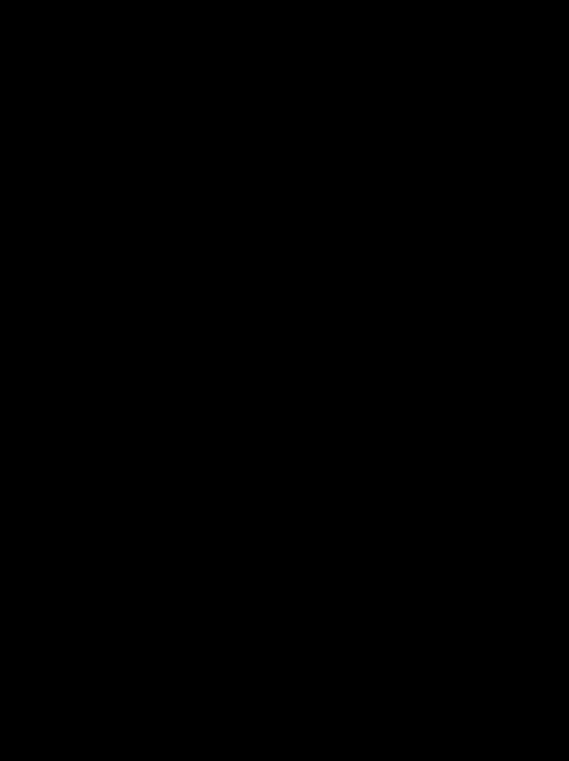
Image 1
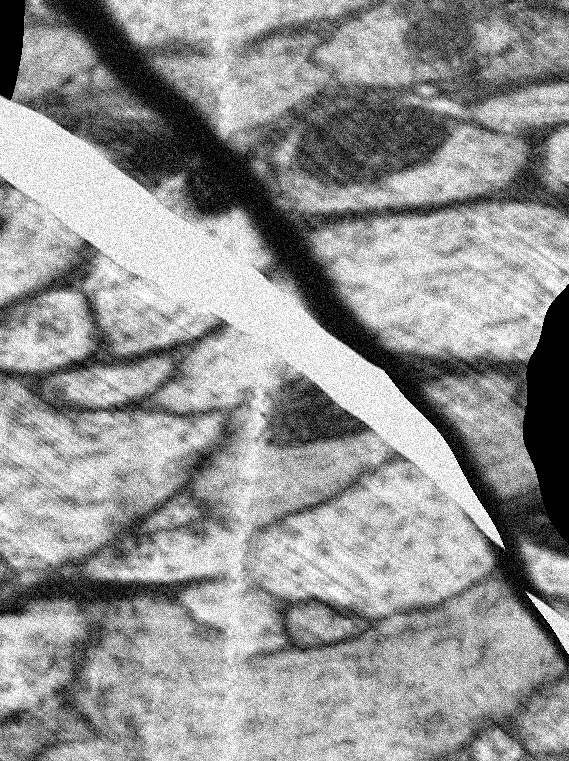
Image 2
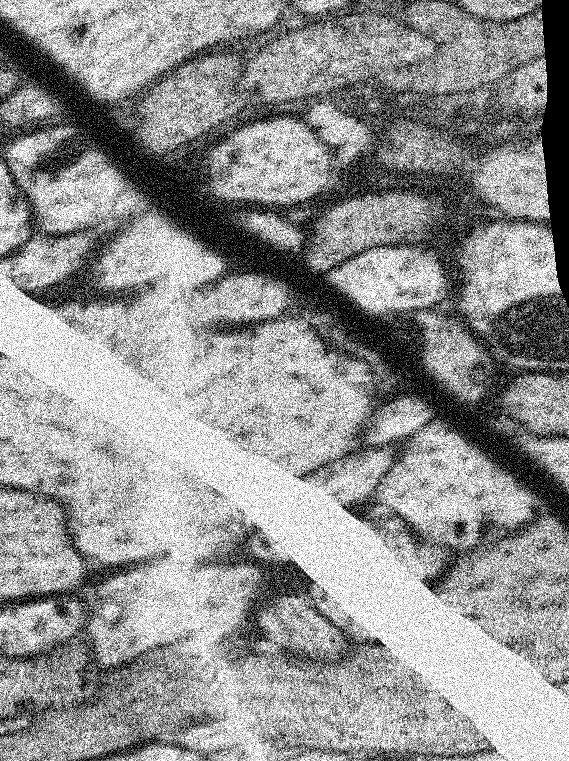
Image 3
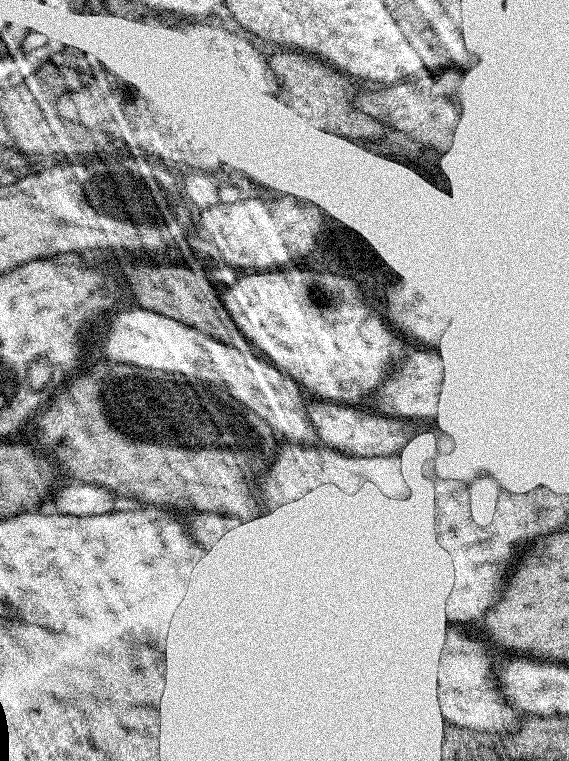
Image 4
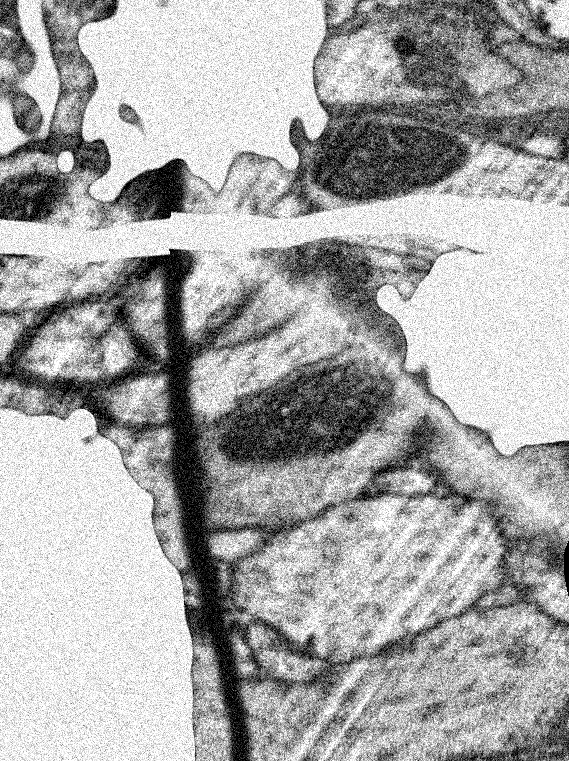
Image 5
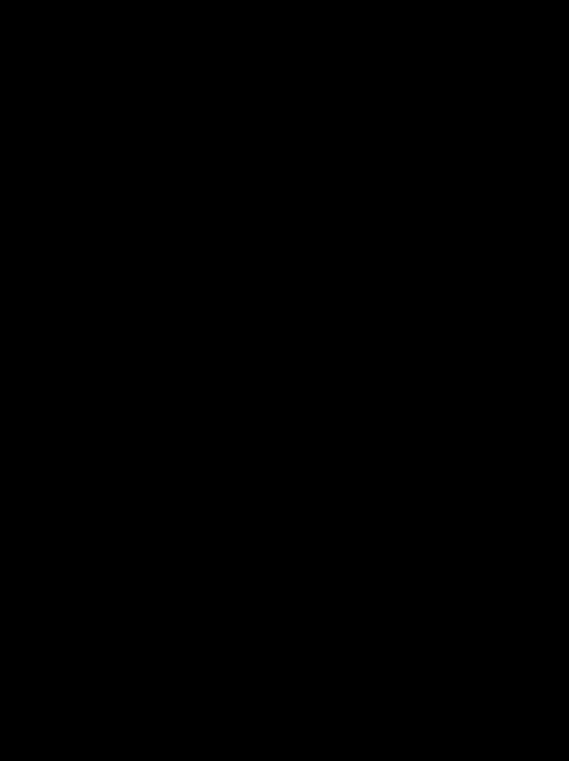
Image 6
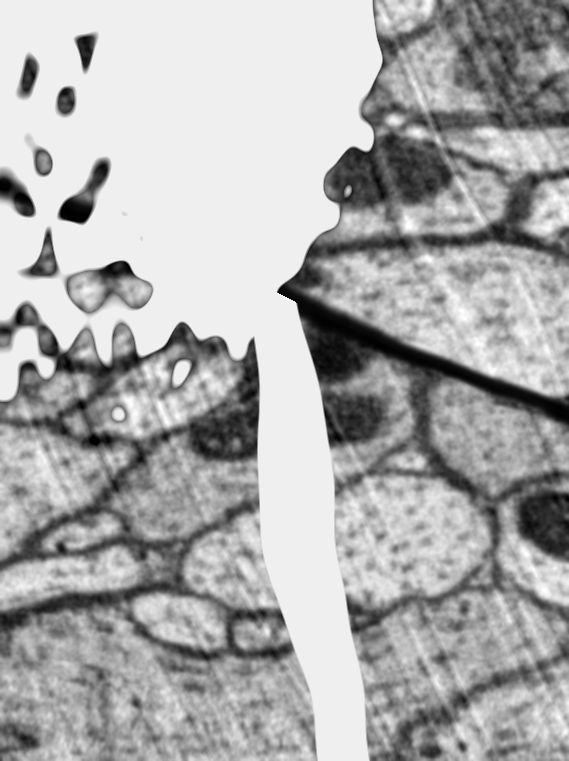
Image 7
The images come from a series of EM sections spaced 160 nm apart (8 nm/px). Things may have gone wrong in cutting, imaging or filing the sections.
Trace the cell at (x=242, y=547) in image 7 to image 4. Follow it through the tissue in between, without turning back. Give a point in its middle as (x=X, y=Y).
(x=128, y=580)

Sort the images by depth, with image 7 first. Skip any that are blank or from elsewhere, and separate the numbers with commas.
7, 2, 5, 4, 3

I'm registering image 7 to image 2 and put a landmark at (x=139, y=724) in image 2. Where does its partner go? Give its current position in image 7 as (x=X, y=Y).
(x=114, y=737)

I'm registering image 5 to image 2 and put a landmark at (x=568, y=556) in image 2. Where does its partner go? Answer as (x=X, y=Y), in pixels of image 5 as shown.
(x=550, y=589)

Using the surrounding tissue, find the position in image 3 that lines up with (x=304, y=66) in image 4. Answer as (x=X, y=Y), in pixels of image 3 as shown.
(x=223, y=50)

